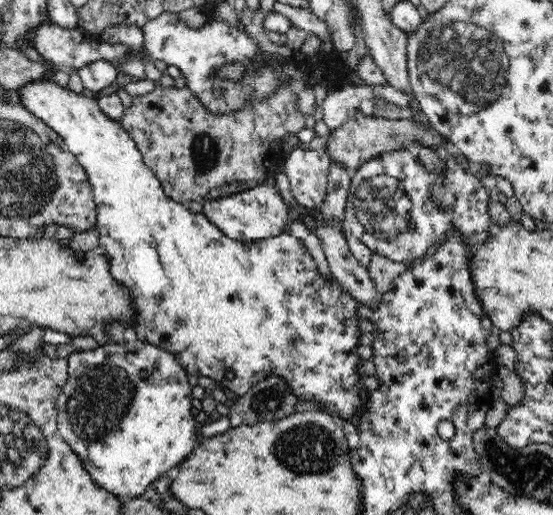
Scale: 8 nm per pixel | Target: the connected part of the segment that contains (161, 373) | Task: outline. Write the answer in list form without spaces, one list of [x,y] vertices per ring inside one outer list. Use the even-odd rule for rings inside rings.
[[[141,341],[132,342],[107,342],[99,345],[92,350],[81,350],[68,355],[68,380],[61,387],[58,393],[58,430],[61,437],[71,446],[71,449],[82,461],[87,474],[98,489],[103,489],[106,493],[113,494],[119,499],[139,498],[139,495],[145,492],[147,488],[154,487],[154,483],[162,475],[169,474],[169,470],[177,468],[181,461],[188,458],[189,453],[195,449],[198,443],[199,427],[198,419],[193,418],[194,410],[192,408],[192,399],[190,392],[192,387],[187,382],[186,370],[168,351],[155,347]]]

